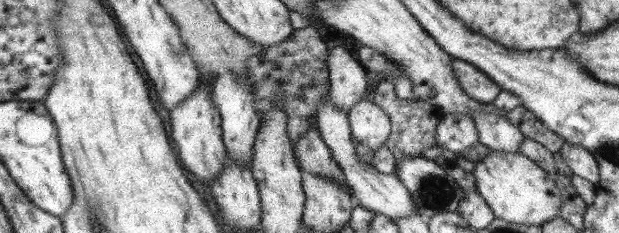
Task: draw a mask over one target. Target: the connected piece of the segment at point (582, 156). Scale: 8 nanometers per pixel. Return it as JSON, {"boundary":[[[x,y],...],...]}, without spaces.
{"boundary":[[[565,142],[561,146],[560,153],[565,165],[575,175],[579,175],[579,177],[583,177],[583,179],[597,185],[599,182],[598,161],[588,149]]]}

